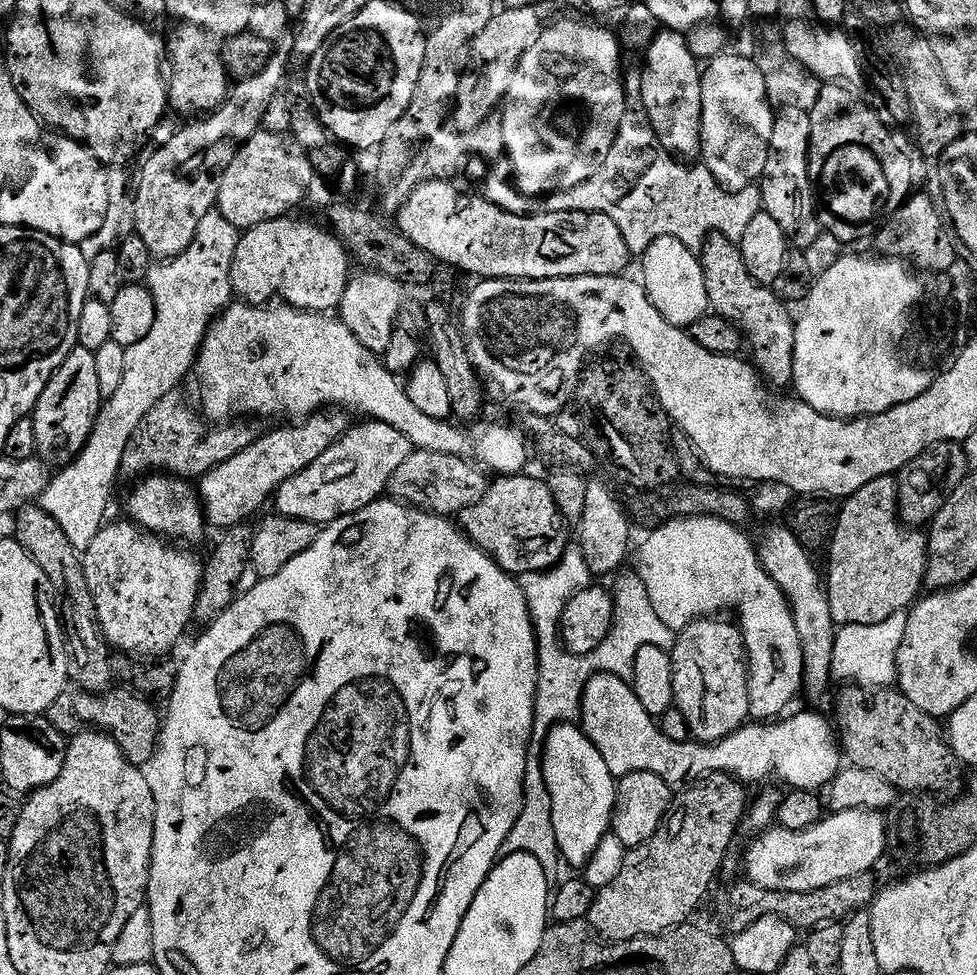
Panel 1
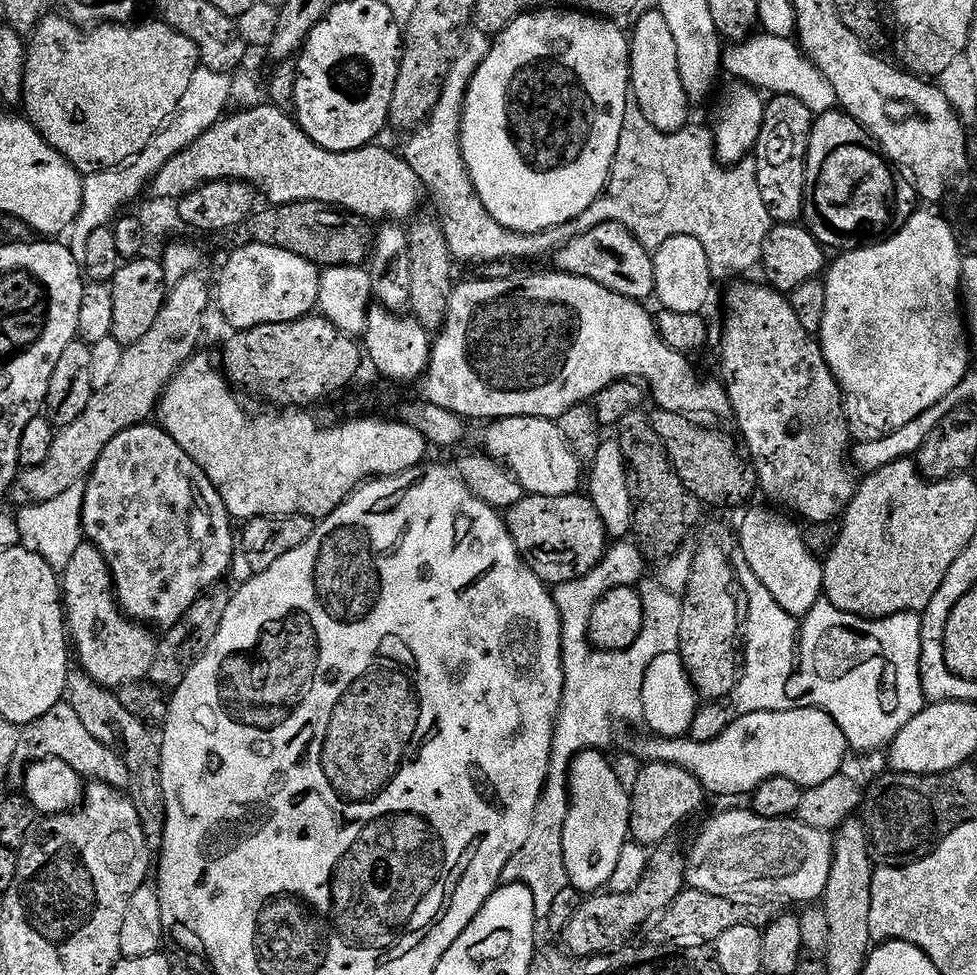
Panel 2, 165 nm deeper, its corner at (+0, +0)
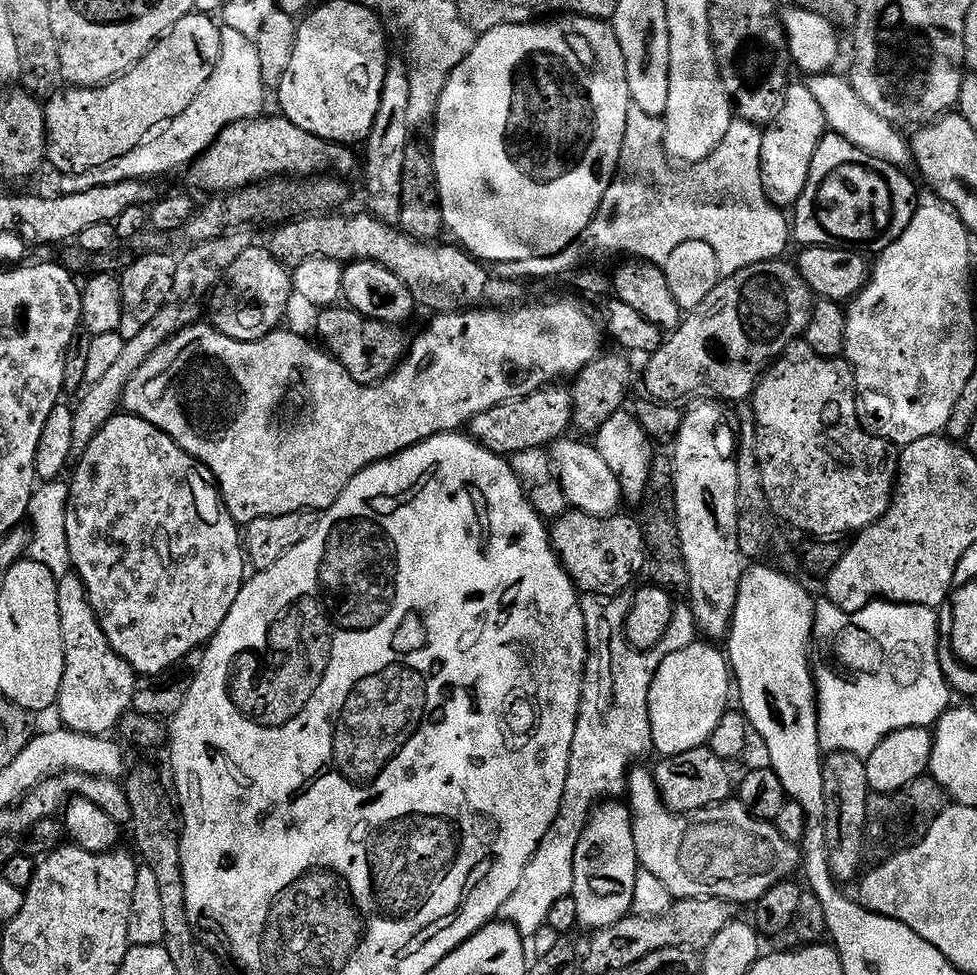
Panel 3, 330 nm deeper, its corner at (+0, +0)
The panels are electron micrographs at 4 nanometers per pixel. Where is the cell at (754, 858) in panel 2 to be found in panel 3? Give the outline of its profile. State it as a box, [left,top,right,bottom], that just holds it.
[626,766,802,905]

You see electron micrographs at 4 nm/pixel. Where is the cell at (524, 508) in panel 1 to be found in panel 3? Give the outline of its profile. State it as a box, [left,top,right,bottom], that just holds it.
[551,510,650,596]

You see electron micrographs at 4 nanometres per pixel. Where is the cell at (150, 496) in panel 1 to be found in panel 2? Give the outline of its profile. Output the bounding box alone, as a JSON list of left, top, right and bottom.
[82,422,238,630]

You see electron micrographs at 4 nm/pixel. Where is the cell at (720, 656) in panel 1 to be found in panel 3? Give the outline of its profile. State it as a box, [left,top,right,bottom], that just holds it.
[670,403,745,642]

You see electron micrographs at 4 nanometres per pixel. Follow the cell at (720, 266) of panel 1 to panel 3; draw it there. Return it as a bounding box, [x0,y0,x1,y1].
[750,342,900,538]

